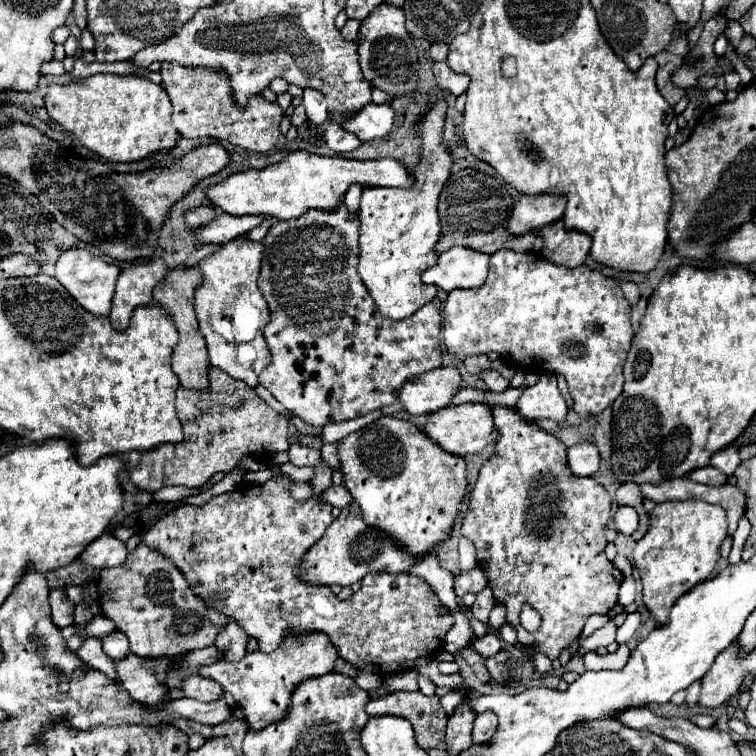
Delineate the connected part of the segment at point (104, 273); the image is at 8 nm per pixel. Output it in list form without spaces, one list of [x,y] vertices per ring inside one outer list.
[[[69,249],[61,253],[61,259],[55,265],[55,279],[65,285],[65,289],[71,293],[71,297],[89,313],[95,317],[109,315],[111,311],[111,299],[115,293],[115,281],[119,275],[119,267],[105,263],[103,259],[95,259],[85,249]]]

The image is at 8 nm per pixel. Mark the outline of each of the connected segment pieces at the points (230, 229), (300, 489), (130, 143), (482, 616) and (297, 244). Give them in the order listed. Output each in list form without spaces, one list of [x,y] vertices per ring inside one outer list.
[[[219,215],[215,221],[211,221],[209,225],[195,229],[195,237],[207,245],[207,243],[227,243],[233,239],[239,239],[243,235],[247,235],[253,227],[259,227],[265,221],[265,217],[261,215]]]
[[[293,483],[291,485],[291,495],[297,497],[297,500],[304,501],[310,499],[313,493],[309,483]]]
[[[93,75],[79,83],[49,85],[45,97],[49,117],[73,133],[89,151],[107,161],[133,163],[177,147],[179,131],[171,125],[171,101],[161,85],[137,75]]]
[[[485,587],[483,591],[479,591],[479,593],[477,593],[477,599],[475,599],[473,607],[471,607],[471,613],[473,613],[473,617],[475,617],[475,619],[479,619],[479,621],[487,623],[487,619],[489,619],[489,613],[491,613],[493,605],[495,605],[495,597],[493,597],[491,589],[489,589],[489,587]]]
[[[341,205],[337,211],[327,213],[327,211],[307,211],[301,219],[291,219],[291,221],[279,221],[275,227],[271,227],[263,239],[265,245],[265,253],[263,253],[263,265],[261,265],[261,275],[259,275],[259,289],[263,293],[263,297],[269,303],[269,311],[271,311],[271,323],[265,327],[265,341],[273,353],[273,361],[269,363],[269,367],[263,369],[263,373],[259,375],[259,383],[271,391],[271,395],[295,417],[303,419],[305,423],[313,425],[313,427],[325,427],[327,423],[337,423],[337,421],[347,421],[347,419],[355,419],[359,415],[371,413],[375,409],[383,409],[387,405],[391,405],[397,397],[399,391],[403,387],[403,383],[419,373],[431,371],[435,367],[441,367],[443,363],[443,353],[441,353],[441,303],[437,299],[433,299],[431,303],[427,303],[425,307],[421,307],[421,311],[417,311],[417,315],[401,321],[401,323],[393,323],[393,319],[385,319],[373,299],[367,295],[365,285],[361,283],[359,275],[357,275],[357,259],[359,259],[359,243],[357,243],[357,231],[359,231],[359,219],[351,217],[347,207]]]

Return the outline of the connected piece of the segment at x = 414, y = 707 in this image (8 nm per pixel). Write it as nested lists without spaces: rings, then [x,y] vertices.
[[[397,691],[381,699],[373,699],[365,705],[369,717],[375,715],[399,715],[411,721],[415,729],[417,745],[427,749],[447,749],[445,747],[445,725],[447,715],[439,703],[437,695],[423,695],[421,691]]]

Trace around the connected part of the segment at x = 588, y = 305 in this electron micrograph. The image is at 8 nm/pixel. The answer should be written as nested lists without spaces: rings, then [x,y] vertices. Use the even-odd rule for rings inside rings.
[[[497,251],[491,255],[487,281],[477,289],[451,291],[443,307],[443,339],[447,353],[461,363],[469,355],[497,351],[509,363],[527,371],[561,373],[575,399],[573,411],[597,415],[607,409],[623,391],[623,365],[633,339],[631,307],[617,281],[581,265],[567,269],[547,263],[537,253]]]

